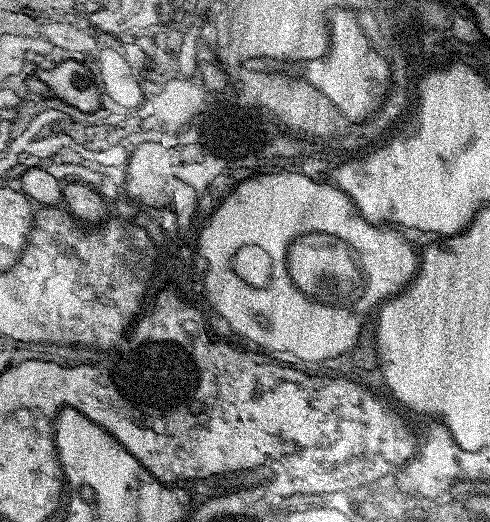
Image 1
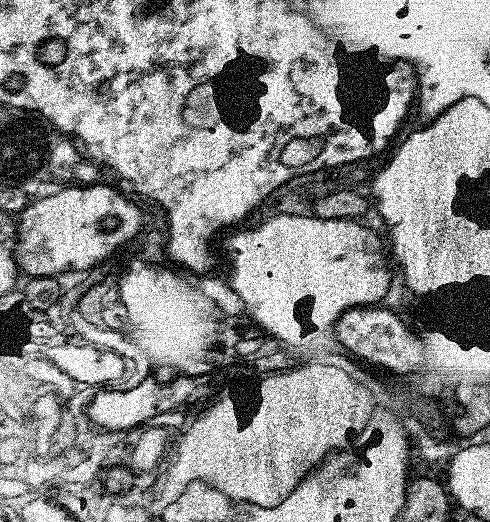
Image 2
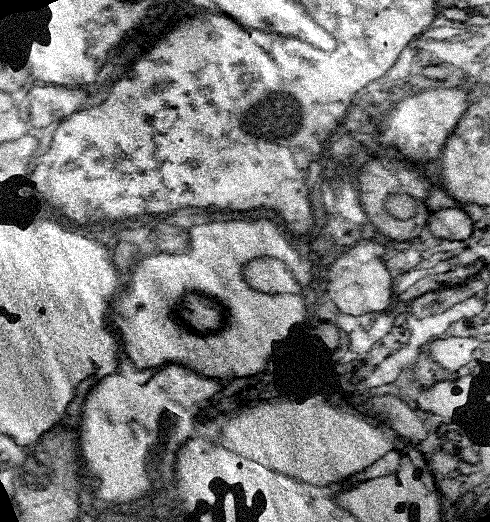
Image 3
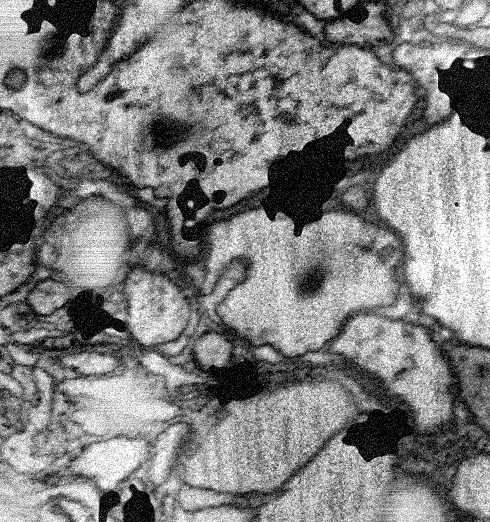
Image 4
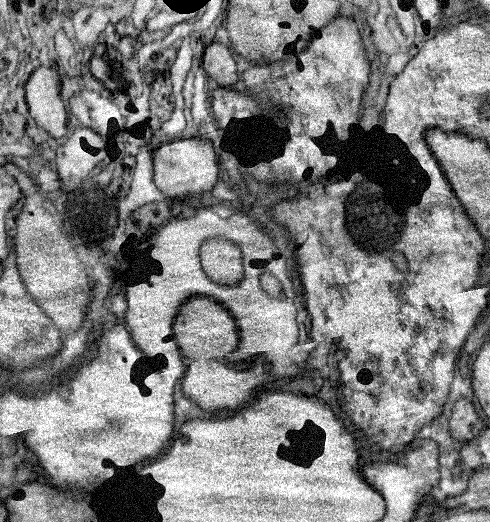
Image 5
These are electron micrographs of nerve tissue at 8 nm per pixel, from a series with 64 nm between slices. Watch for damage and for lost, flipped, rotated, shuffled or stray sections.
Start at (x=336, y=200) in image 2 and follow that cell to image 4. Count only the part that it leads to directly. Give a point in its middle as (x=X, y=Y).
(x=356, y=198)

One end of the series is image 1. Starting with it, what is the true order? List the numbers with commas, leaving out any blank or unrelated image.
1, 5, 3, 4, 2

